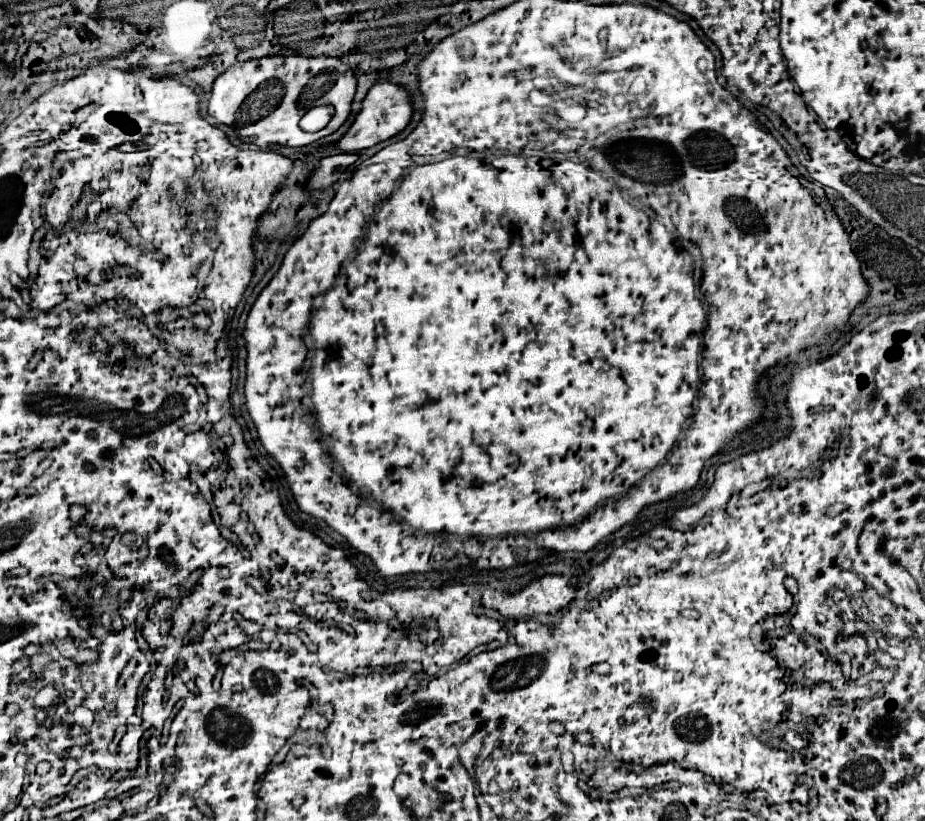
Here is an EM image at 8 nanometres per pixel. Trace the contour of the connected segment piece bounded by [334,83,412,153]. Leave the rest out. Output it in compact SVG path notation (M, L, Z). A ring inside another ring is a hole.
M380 83L380 85L374 85L364 101L362 101L362 109L358 111L350 131L346 135L340 137L340 141L334 145L340 153L358 153L362 149L368 149L368 147L374 147L376 143L380 141L386 141L394 135L398 135L410 121L412 117L412 107L410 107L410 99L408 99L408 93L400 87L400 85L394 85L394 83Z

